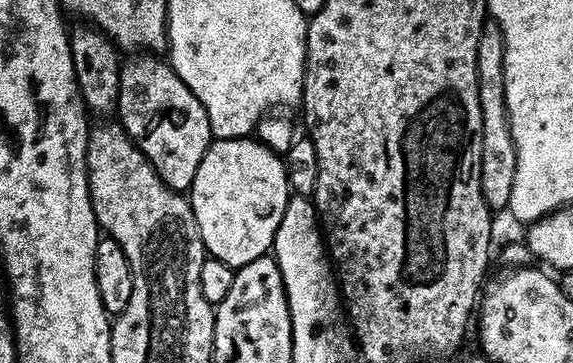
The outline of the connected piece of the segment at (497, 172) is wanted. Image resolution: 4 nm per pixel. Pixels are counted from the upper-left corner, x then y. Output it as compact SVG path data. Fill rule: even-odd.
M485 20L482 35L478 35L478 103L482 103L482 195L489 209L507 210L510 194L514 192L514 171L518 171L518 155L510 135L506 111L504 82L504 36L502 27L494 20Z

